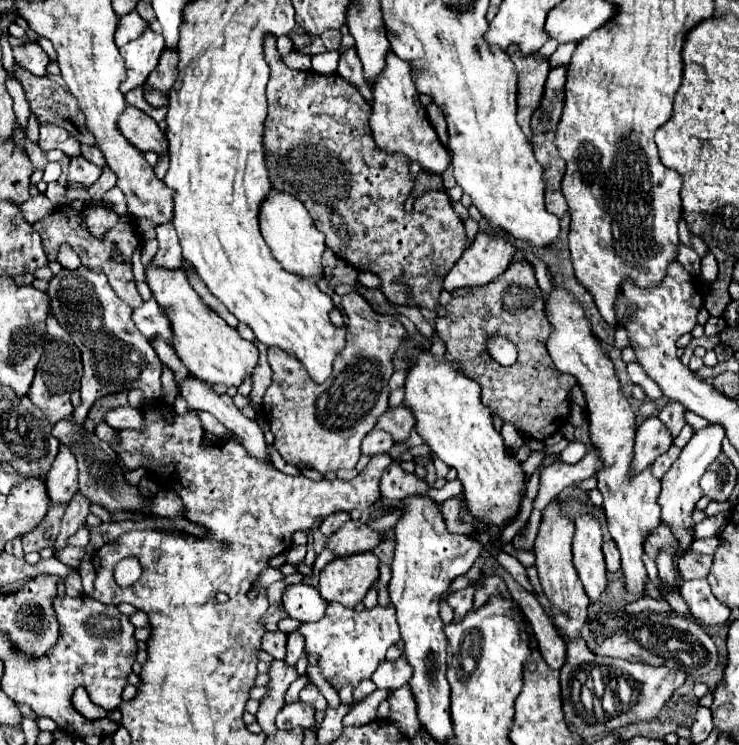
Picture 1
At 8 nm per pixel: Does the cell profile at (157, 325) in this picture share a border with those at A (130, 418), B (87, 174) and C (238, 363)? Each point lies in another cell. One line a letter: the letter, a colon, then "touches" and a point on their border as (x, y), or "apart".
A: apart
B: apart
C: touches (166, 316)

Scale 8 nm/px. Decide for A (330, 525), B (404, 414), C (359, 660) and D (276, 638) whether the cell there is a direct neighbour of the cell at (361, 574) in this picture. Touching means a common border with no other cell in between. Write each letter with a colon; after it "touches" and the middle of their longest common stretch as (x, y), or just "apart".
A: apart
B: apart
C: touches (341, 604)
D: apart

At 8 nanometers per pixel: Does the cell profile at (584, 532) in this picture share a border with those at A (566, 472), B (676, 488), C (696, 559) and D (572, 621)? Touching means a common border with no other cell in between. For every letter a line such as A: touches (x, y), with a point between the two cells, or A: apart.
A: apart
B: apart
C: apart
D: touches (575, 568)

